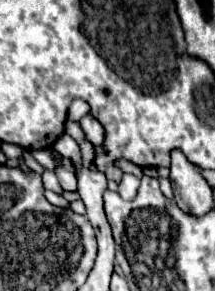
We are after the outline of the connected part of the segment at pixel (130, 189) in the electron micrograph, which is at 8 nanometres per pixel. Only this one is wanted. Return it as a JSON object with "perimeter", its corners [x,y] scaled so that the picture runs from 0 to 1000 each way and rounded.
{"perimeter":[[[581,595],[563,629],[553,629],[553,670],[572,684],[619,684],[637,670],[637,649],[647,649],[647,615],[628,601]]]}

